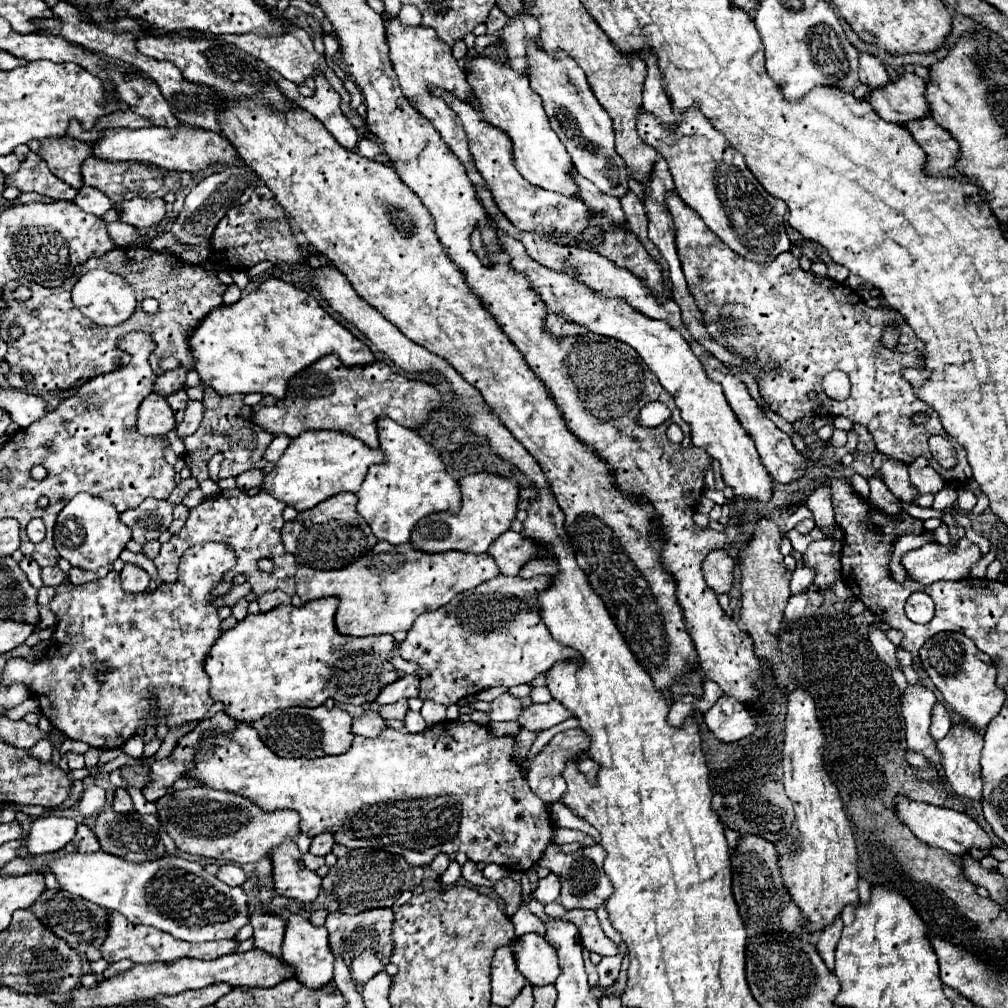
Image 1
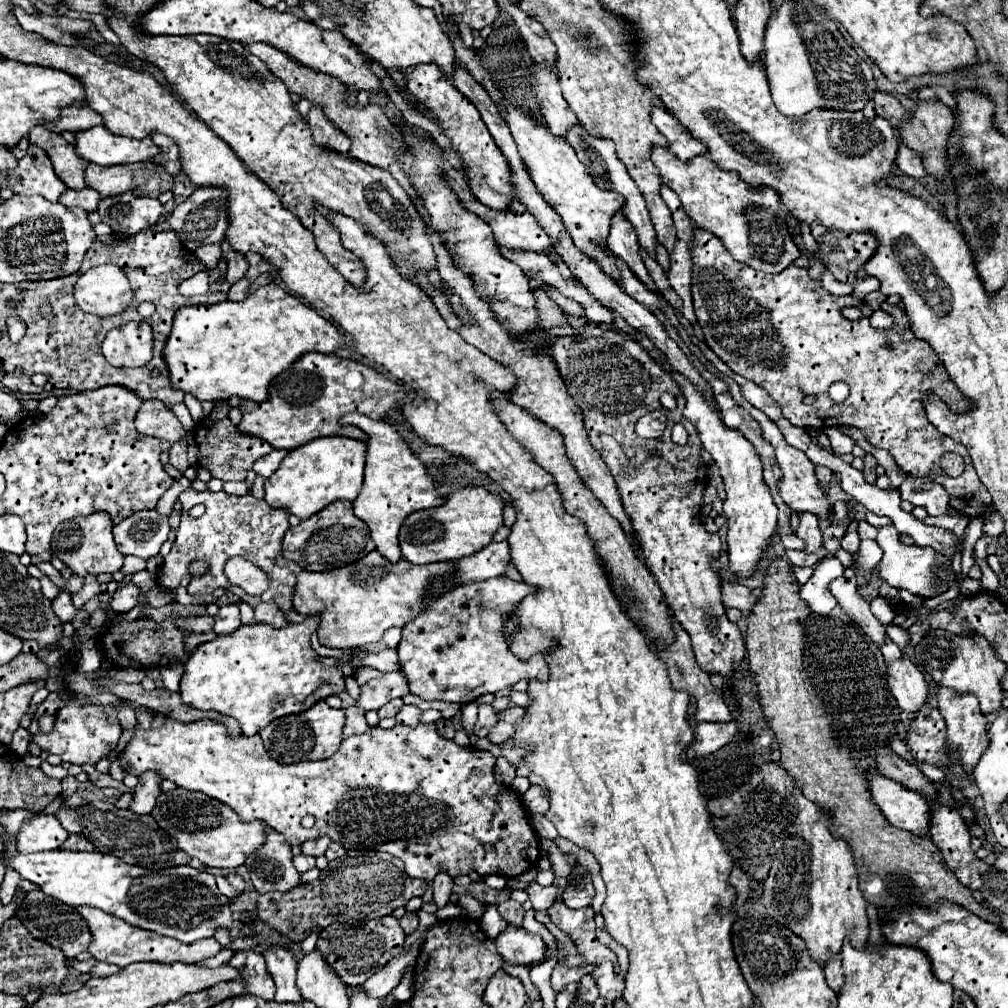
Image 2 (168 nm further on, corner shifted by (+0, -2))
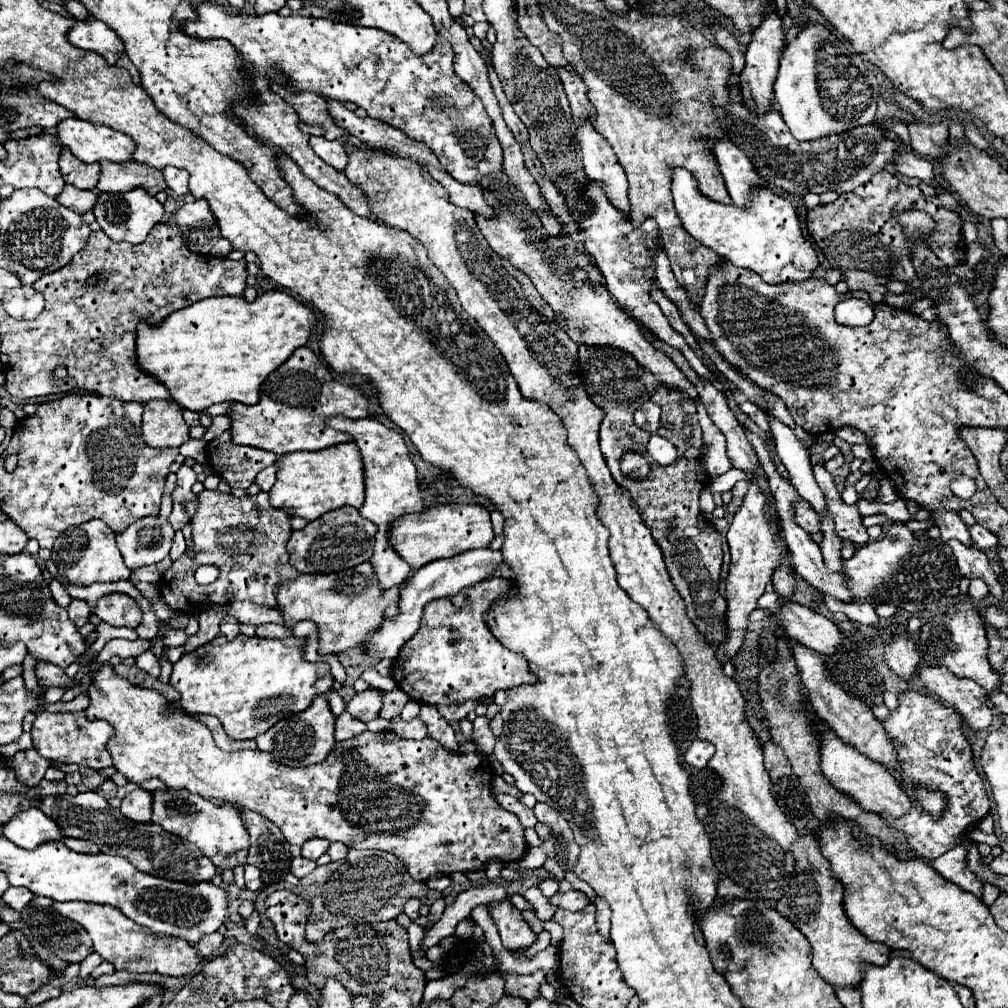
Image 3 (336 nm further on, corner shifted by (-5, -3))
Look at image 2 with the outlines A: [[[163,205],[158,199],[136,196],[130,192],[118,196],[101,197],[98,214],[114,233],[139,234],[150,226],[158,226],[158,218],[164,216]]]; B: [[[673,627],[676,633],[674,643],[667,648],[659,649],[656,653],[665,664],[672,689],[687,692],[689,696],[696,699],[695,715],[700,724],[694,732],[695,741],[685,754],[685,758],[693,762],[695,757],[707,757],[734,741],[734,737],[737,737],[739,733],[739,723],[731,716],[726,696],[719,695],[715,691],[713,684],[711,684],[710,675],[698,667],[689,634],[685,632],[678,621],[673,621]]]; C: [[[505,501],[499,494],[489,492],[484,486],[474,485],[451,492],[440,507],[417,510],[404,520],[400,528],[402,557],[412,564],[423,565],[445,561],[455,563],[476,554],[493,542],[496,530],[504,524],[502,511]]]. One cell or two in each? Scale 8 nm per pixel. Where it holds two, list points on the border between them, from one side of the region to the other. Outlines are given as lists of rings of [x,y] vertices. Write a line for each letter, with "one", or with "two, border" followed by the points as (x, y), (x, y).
A: one
B: two, border (733, 719), (727, 721), (702, 721), (700, 723)
C: one

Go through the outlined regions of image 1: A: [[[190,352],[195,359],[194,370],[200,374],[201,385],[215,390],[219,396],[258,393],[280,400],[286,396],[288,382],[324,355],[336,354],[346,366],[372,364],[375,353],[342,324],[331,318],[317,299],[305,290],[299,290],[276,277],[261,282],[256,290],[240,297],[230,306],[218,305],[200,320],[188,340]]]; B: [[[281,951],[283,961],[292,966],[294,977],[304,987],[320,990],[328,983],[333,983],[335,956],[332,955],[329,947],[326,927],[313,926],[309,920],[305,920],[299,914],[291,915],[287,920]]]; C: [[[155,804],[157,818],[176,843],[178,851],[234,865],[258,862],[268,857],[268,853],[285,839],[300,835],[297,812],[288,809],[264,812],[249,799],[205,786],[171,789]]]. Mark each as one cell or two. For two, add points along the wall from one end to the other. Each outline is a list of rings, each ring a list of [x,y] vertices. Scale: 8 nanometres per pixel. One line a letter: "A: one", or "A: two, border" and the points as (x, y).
A: one
B: one
C: one

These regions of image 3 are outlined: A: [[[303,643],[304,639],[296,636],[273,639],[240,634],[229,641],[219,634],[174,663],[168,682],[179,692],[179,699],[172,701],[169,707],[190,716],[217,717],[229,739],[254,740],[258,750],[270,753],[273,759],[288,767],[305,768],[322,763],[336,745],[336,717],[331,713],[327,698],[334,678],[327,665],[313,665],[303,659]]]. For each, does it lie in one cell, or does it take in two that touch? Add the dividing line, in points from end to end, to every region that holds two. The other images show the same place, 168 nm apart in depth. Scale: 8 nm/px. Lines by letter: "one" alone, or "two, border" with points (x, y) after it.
A: two, border (326, 695), (324, 693), (317, 694), (307, 708), (277, 720), (254, 740)

